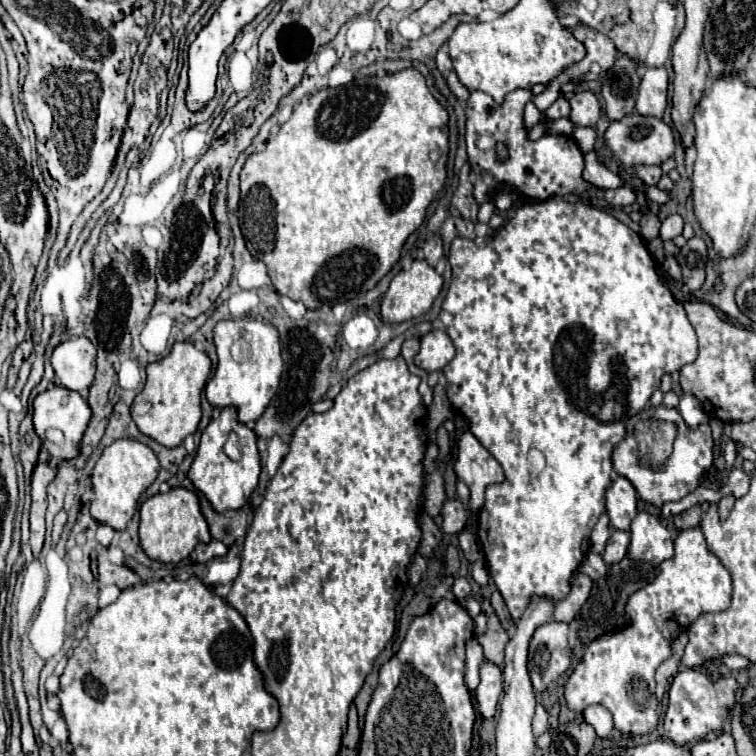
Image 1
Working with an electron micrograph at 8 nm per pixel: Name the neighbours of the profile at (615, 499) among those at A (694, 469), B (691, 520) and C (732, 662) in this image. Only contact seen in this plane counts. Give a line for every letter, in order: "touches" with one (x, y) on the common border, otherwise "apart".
A: touches (630, 483)
B: apart
C: apart

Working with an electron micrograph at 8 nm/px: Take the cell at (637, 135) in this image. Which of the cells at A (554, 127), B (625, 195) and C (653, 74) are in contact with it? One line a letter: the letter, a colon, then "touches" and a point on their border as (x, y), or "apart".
A: apart
B: apart
C: touches (647, 115)

